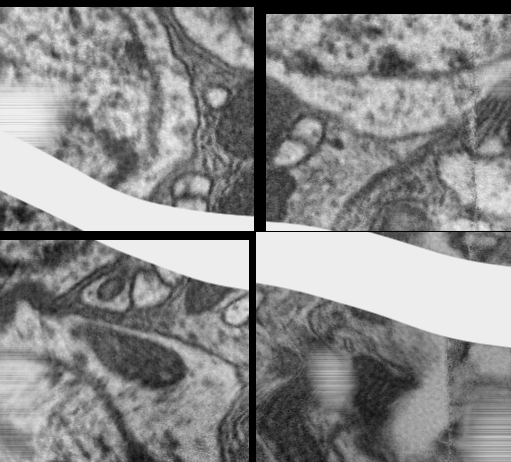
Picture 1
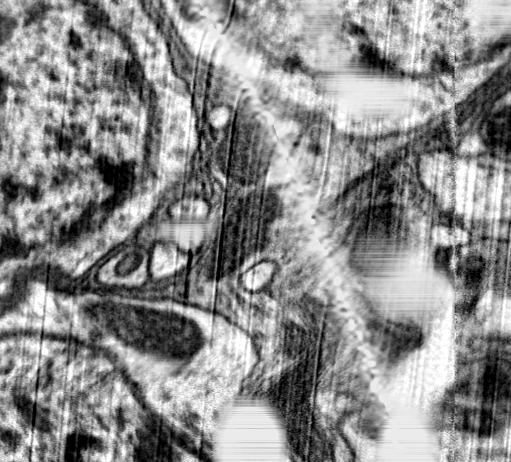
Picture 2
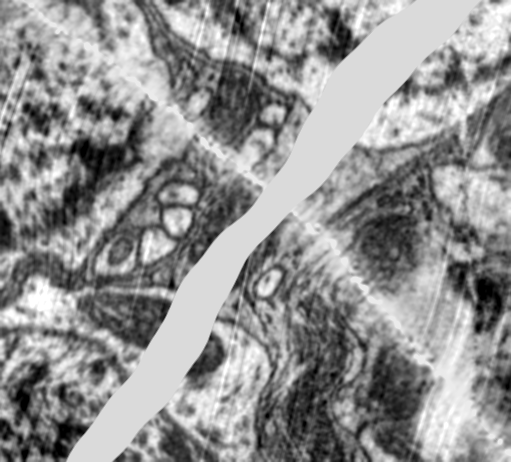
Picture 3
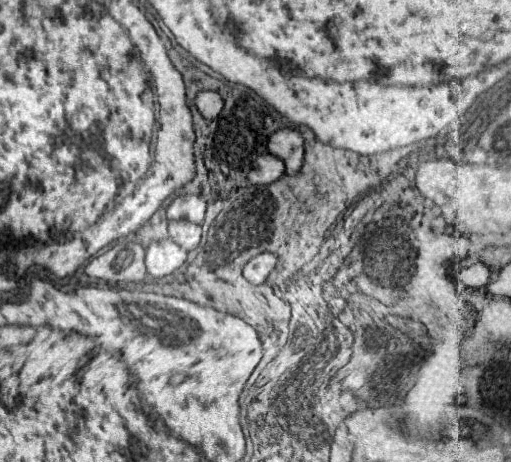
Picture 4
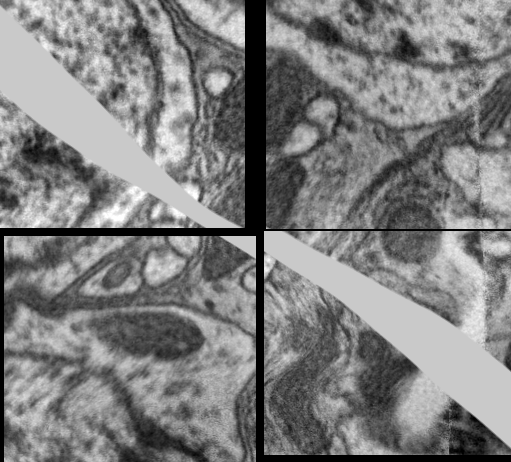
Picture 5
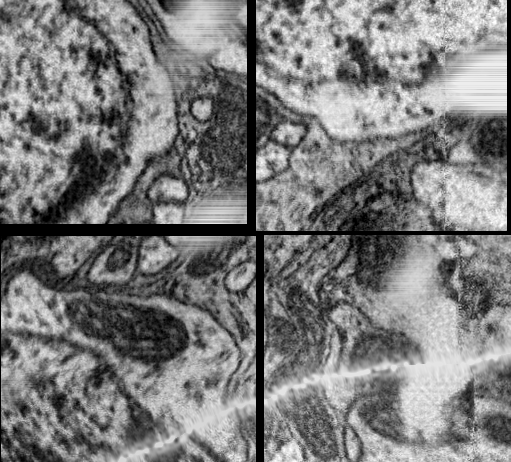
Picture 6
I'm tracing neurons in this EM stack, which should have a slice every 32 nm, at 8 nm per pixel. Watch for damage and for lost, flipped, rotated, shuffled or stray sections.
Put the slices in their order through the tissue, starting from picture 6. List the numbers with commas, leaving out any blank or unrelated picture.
6, 3, 2, 1, 5, 4

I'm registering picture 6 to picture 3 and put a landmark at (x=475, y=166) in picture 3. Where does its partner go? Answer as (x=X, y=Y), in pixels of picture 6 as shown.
(x=454, y=163)

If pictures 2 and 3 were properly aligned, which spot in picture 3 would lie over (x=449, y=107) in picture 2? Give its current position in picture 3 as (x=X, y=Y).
(x=461, y=120)

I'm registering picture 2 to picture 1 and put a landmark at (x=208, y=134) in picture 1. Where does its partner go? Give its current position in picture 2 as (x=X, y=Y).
(x=207, y=156)

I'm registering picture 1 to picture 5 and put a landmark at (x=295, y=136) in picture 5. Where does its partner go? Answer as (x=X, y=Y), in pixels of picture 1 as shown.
(x=281, y=153)

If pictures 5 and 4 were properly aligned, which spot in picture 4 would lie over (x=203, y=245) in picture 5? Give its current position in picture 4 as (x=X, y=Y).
(x=203, y=236)

